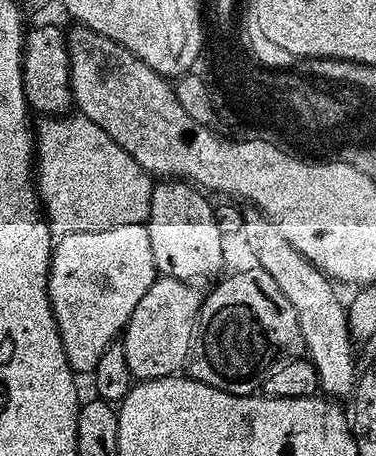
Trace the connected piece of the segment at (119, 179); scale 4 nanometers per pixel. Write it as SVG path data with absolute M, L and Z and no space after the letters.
M49 115L38 120L41 122L36 122L35 125L35 184L50 229L53 230L54 234L60 235L62 233L82 233L83 231L107 231L111 227L123 227L127 223L145 224L149 220L149 208L151 207L151 195L154 186L150 174L141 169L139 163L135 163L135 159L131 159L131 155L127 155L127 151L123 151L123 147L119 147L119 143L115 143L115 139L111 139L111 135L107 135L107 131L103 131L95 123L91 123L91 119L80 115L69 116Z

